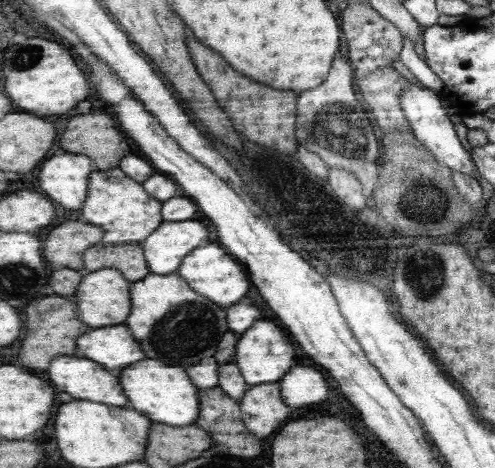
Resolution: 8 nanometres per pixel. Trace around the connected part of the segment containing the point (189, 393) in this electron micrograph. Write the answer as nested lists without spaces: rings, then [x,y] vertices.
[[[145,359],[131,364],[120,370],[117,376],[123,381],[122,387],[129,398],[133,409],[139,409],[139,413],[147,413],[151,421],[163,423],[175,427],[183,427],[197,424],[199,412],[201,411],[201,398],[198,396],[198,386],[186,372],[186,368],[165,365],[157,359]]]

